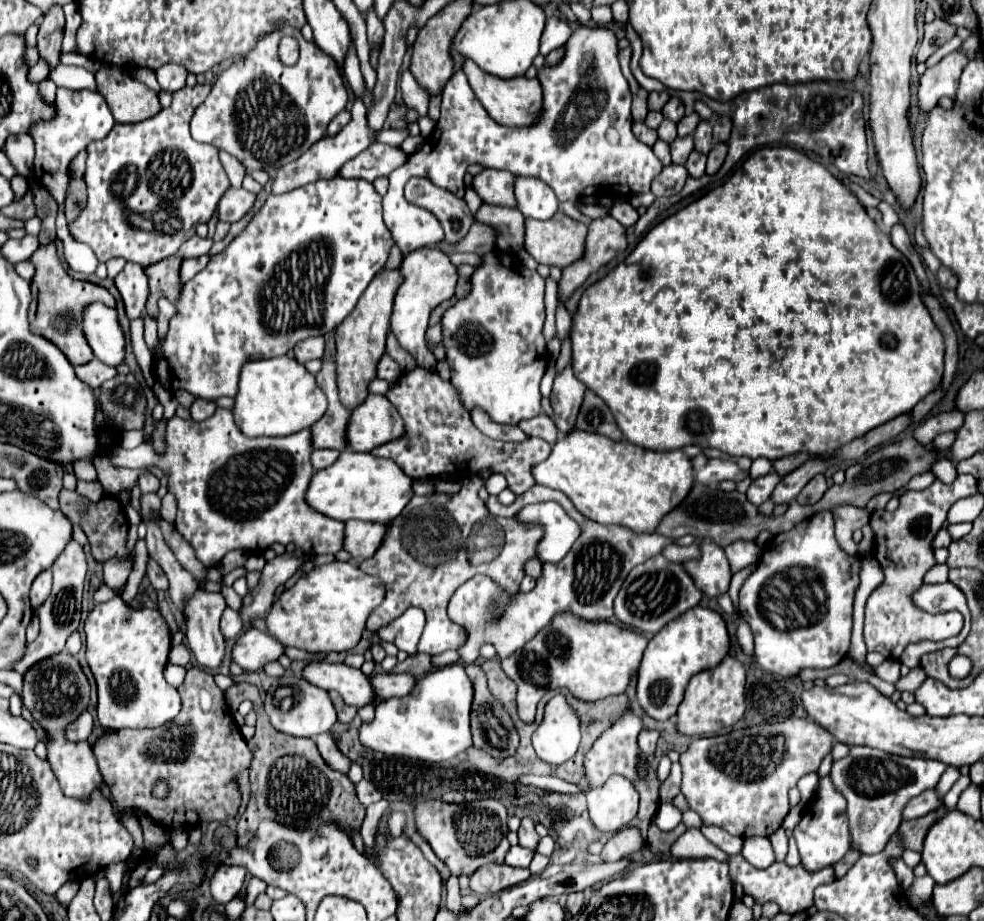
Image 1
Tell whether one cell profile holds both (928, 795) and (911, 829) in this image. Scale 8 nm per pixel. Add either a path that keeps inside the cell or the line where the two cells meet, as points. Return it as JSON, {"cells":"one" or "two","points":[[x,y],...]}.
{"cells":"two","points":[[902,821],[912,820],[915,818],[922,818],[923,816],[930,814],[933,810],[942,807]]}

